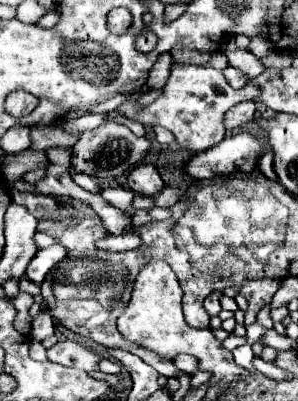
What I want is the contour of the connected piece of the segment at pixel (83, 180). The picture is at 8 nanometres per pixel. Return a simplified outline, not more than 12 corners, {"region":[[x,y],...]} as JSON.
{"region":[[70,169],[70,177],[82,189],[96,193],[100,187],[90,175],[74,173]]}

